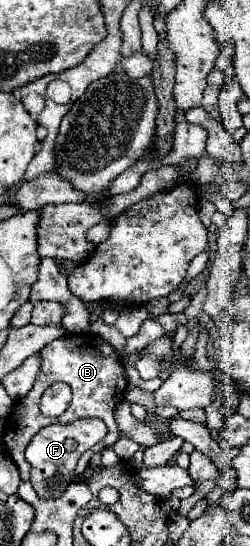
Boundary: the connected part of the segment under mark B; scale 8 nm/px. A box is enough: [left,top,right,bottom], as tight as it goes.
[16,333,128,481]

